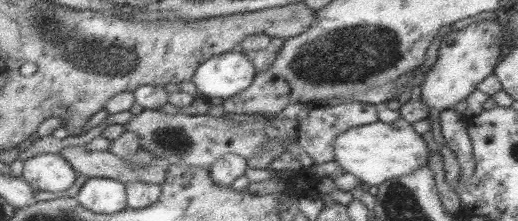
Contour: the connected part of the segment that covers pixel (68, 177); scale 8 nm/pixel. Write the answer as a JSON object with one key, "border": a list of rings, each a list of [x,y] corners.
{"border":[[[40,153],[24,162],[21,176],[37,190],[59,195],[75,183],[75,168],[61,154]]]}

